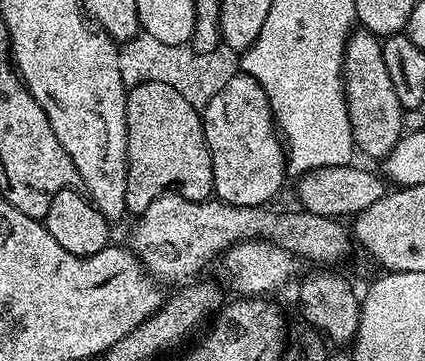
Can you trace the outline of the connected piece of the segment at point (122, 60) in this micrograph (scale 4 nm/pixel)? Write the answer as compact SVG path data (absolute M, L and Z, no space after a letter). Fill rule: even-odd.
M141 31L134 38L116 46L115 71L119 71L119 80L124 84L132 84L134 79L140 83L150 80L158 80L165 85L174 83L182 92L183 99L189 101L198 111L207 107L209 101L225 87L231 77L240 72L240 69L241 59L238 52L222 45L212 53L201 54L190 44L168 45Z

